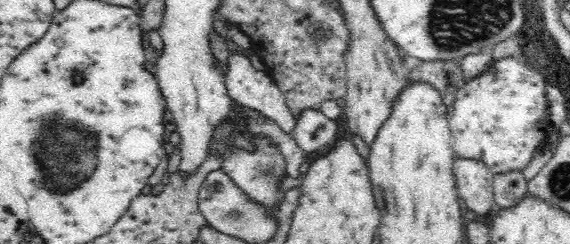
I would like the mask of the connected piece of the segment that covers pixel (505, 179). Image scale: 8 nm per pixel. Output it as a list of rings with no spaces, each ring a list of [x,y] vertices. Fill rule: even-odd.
[[[522,170],[495,174],[492,181],[494,203],[502,208],[518,205],[521,198],[527,195],[527,180]]]

